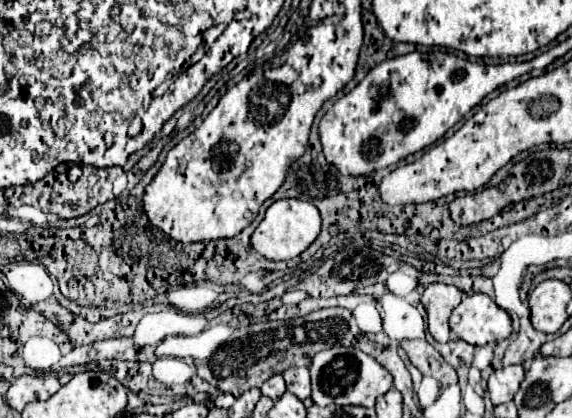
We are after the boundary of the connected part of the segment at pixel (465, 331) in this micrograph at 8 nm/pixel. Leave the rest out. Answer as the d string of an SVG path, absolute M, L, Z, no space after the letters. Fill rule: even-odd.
M464 294L450 316L452 332L468 344L500 342L512 334L512 318L486 294Z

